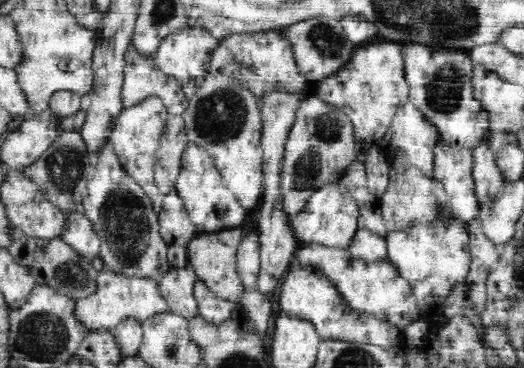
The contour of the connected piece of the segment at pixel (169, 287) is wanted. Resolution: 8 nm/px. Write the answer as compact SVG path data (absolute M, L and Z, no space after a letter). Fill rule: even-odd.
M189 262L183 268L173 267L157 279L170 311L187 320L200 315L195 298L197 279L197 272Z

